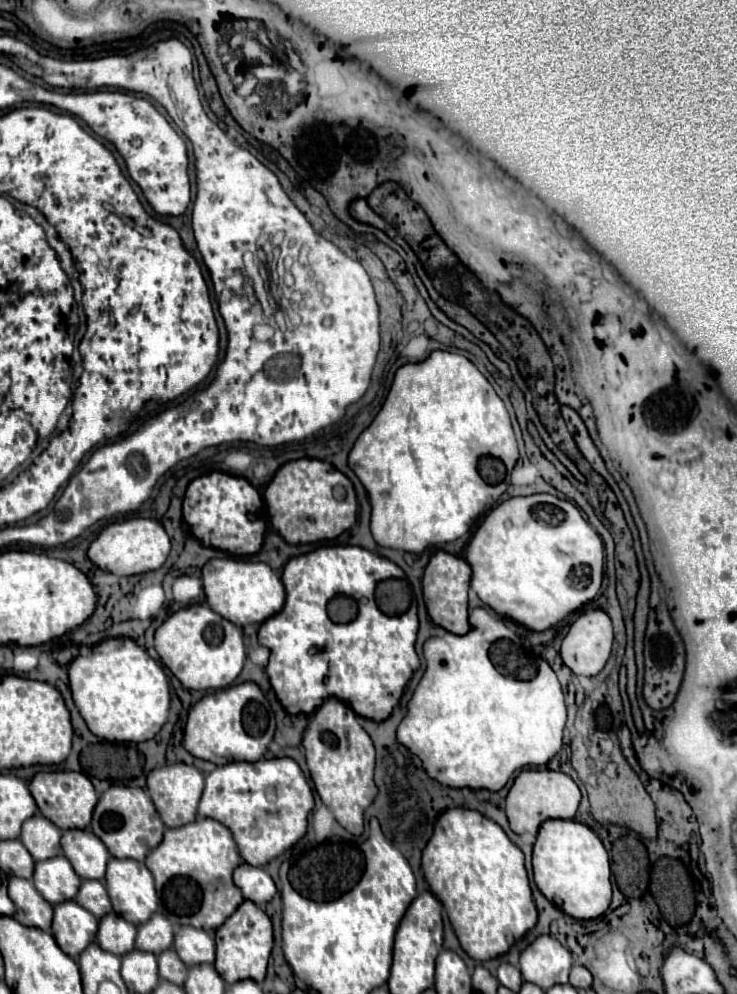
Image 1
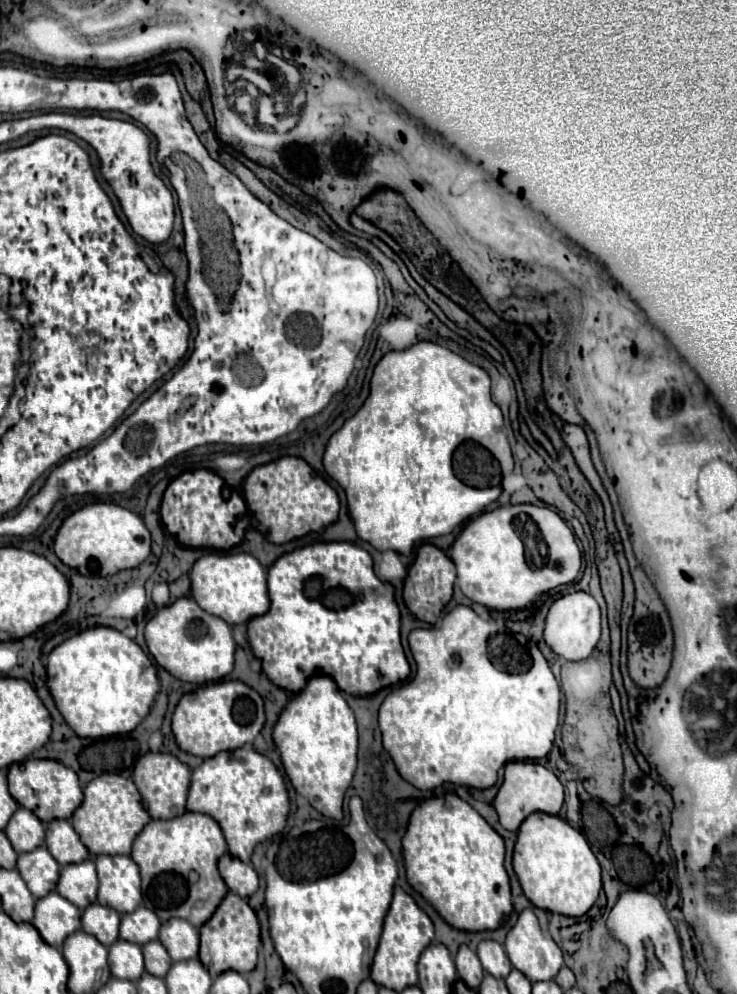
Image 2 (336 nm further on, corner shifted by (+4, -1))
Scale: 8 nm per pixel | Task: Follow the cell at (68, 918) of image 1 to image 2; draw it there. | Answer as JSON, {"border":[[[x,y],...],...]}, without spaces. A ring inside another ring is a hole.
{"border":[[[52,891],[36,901],[36,915],[32,919],[32,925],[48,945],[62,947],[66,937],[82,927],[80,917],[82,911],[76,905]]]}

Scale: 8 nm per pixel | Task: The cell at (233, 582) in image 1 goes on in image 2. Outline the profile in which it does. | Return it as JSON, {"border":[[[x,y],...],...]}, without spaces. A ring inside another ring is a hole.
{"border":[[[248,553],[206,554],[194,563],[190,581],[194,601],[210,615],[224,619],[228,625],[246,623],[256,615],[264,615],[270,607],[266,569]]]}

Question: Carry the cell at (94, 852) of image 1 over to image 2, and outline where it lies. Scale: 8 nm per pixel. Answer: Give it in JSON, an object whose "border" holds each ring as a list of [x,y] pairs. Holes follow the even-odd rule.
{"border":[[[54,819],[46,825],[46,849],[52,851],[52,857],[62,867],[68,863],[82,863],[90,857],[68,819]]]}

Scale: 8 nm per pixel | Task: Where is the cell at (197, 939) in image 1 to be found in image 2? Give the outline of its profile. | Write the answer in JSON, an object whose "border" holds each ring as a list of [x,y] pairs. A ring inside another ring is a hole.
{"border":[[[174,917],[162,923],[158,939],[166,947],[172,961],[186,961],[186,959],[198,957],[200,935],[198,935],[198,929],[190,925],[186,919]]]}

